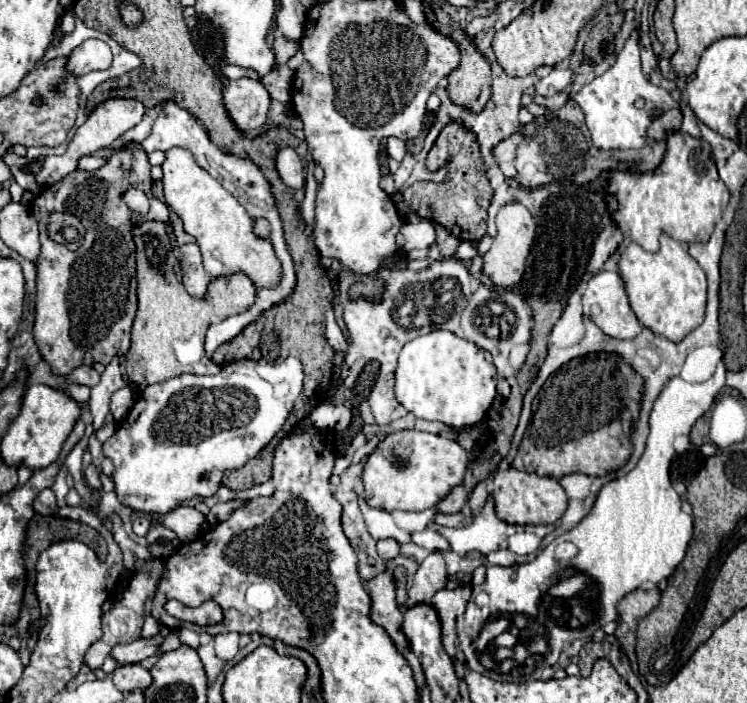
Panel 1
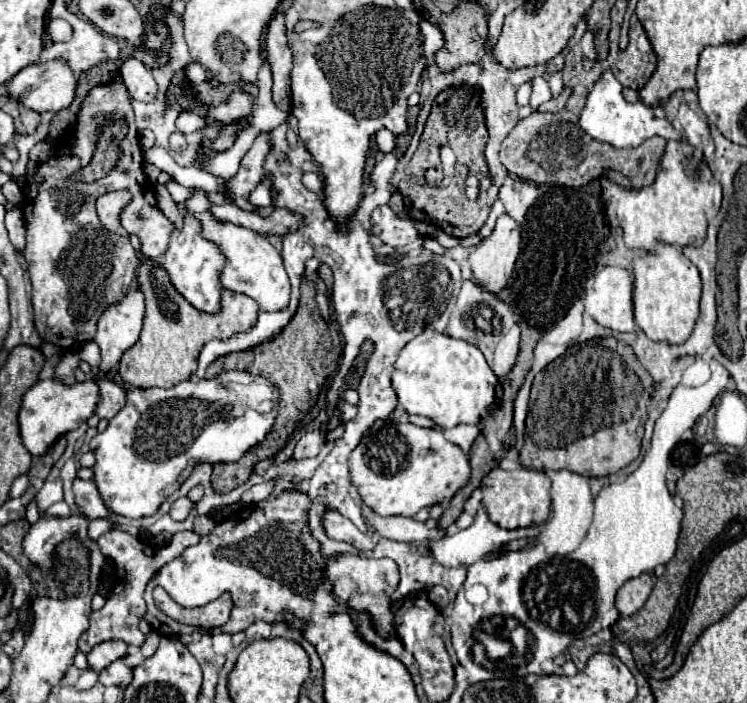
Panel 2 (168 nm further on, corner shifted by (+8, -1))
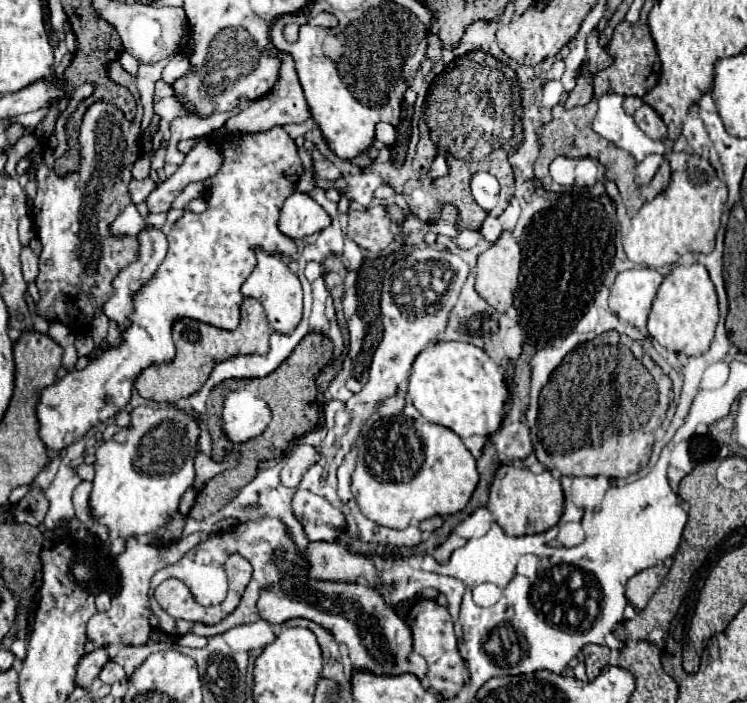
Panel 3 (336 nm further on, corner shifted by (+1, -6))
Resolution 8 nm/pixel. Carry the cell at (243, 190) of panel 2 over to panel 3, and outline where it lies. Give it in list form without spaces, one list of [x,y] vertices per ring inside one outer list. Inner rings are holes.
[[[273,127],[271,131],[263,131],[259,135],[233,135],[223,145],[223,165],[213,177],[213,185],[207,193],[209,209],[201,215],[185,211],[183,217],[177,219],[169,233],[169,251],[159,269],[155,271],[153,279],[135,295],[135,311],[131,315],[131,327],[121,333],[123,345],[119,349],[107,349],[105,353],[93,357],[83,371],[69,371],[63,379],[55,385],[47,387],[37,403],[37,419],[39,419],[39,437],[47,449],[61,451],[69,443],[81,439],[89,427],[95,427],[107,417],[115,417],[127,401],[131,399],[131,389],[135,377],[141,373],[143,367],[151,363],[165,363],[175,357],[175,347],[171,341],[171,325],[181,319],[197,319],[221,329],[235,329],[239,325],[239,307],[243,295],[239,287],[247,279],[247,275],[255,267],[255,253],[251,251],[253,245],[263,247],[267,253],[295,253],[295,241],[283,235],[277,229],[279,211],[283,201],[293,193],[295,183],[287,181],[285,173],[303,173],[297,145],[295,141],[283,131],[283,127]]]

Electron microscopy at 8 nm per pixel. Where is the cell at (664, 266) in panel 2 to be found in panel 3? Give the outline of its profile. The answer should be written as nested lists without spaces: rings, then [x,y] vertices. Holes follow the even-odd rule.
[[[693,263],[689,267],[675,265],[671,273],[665,275],[663,283],[657,289],[647,329],[651,339],[669,351],[685,355],[701,355],[709,349],[717,321],[719,321],[717,293],[709,279],[707,269],[701,263]]]

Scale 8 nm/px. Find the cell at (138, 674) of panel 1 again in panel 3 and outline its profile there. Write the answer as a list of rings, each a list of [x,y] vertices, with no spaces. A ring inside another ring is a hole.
[[[109,661],[109,663],[103,667],[103,671],[99,673],[99,679],[101,679],[103,683],[107,683],[107,685],[113,685],[113,683],[119,683],[119,681],[125,679],[125,671],[123,671],[123,667],[119,667],[115,661]]]

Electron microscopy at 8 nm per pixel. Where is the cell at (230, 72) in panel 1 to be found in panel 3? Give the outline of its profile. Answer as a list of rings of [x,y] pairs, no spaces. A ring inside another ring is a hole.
[[[179,53],[179,55],[175,55],[175,57],[169,61],[169,65],[163,69],[163,81],[165,81],[165,83],[175,83],[177,79],[185,77],[185,75],[189,73],[189,69],[191,69],[189,57],[183,55],[183,53]]]

